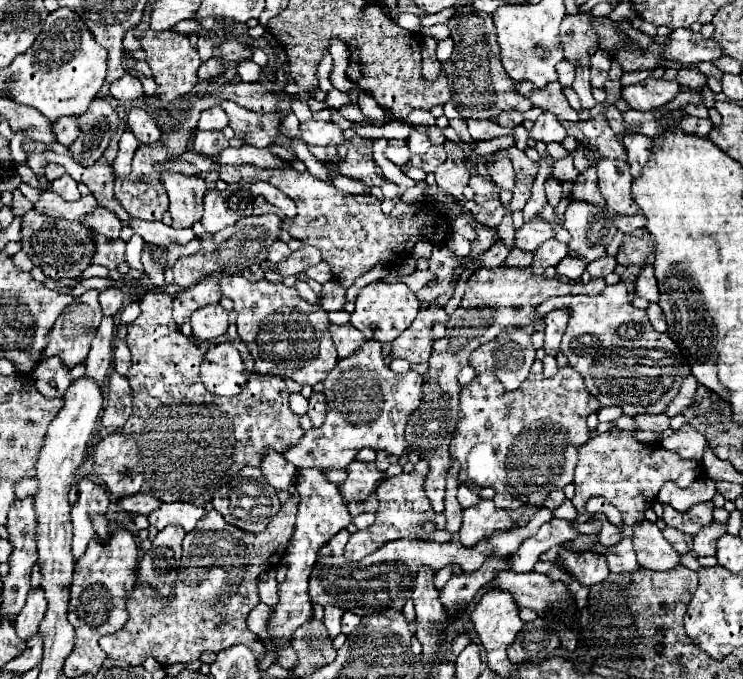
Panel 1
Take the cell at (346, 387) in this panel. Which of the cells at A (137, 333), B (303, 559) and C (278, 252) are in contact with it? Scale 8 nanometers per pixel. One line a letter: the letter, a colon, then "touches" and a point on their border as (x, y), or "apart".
A: touches (296, 443)
B: touches (312, 467)
C: apart

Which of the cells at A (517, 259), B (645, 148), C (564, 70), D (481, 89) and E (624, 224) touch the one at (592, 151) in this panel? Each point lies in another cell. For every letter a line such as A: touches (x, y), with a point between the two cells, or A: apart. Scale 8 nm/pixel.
A: apart
B: touches (625, 150)
C: apart
D: apart
E: apart

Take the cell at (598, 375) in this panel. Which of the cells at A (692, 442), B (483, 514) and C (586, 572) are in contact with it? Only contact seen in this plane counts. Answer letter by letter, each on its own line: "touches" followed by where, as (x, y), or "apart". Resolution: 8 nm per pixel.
A: apart
B: apart
C: apart

